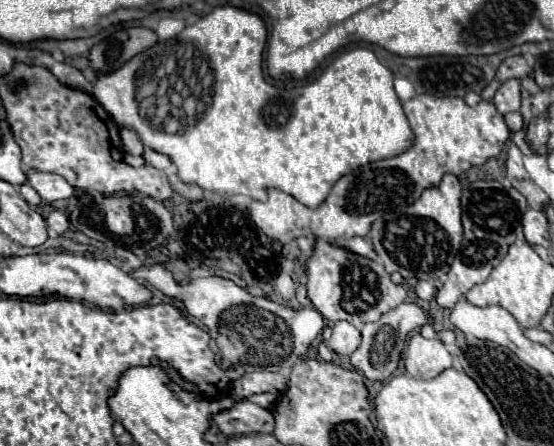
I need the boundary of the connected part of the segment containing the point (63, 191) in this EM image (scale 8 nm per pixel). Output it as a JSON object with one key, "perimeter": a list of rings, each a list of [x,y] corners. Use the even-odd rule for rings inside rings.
{"perimeter":[[[28,168],[26,170],[26,178],[28,178],[28,184],[40,194],[40,198],[44,202],[54,202],[54,200],[70,198],[72,192],[74,192],[74,188],[58,174],[36,172],[36,168]]]}

